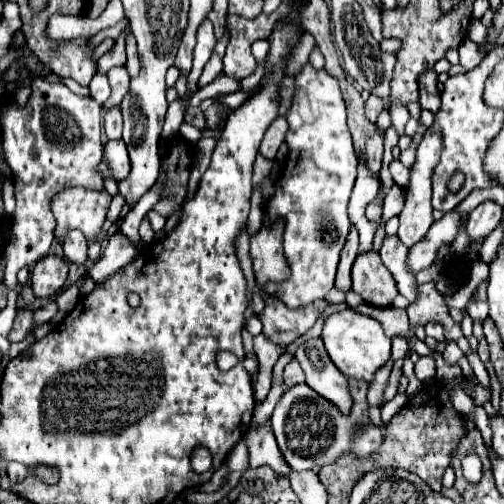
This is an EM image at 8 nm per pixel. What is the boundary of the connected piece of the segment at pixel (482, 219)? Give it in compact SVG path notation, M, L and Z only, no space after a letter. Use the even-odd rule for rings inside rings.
M484 201L482 205L478 205L470 215L468 215L468 235L470 241L478 239L484 241L488 237L488 233L498 225L502 217L502 207L496 205L494 201Z

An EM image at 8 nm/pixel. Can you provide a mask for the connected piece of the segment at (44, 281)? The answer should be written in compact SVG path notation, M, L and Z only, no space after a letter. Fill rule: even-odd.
M46 255L32 269L32 291L36 299L54 297L68 277L68 263L62 257Z

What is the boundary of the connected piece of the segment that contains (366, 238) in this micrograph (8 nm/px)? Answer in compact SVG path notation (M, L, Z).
M358 221L360 225L356 225L358 227L358 233L360 233L360 253L364 253L364 251L370 251L372 249L372 237L374 237L374 233L376 233L376 227L378 227L378 223L380 221L376 221L376 223L368 223L368 221Z

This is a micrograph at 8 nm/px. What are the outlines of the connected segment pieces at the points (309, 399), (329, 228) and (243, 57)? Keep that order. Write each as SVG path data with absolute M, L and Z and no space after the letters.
M350 377L348 387L354 399L352 411L348 415L340 413L334 403L320 397L306 383L290 387L280 397L270 417L270 423L280 451L294 471L308 471L330 465L344 453L356 453L356 457L370 457L370 453L374 453L382 445L382 431L368 417L368 383Z
M306 65L302 73L296 75L294 105L286 119L290 125L286 135L290 147L288 161L264 211L272 219L286 219L284 253L292 275L280 285L266 287L266 291L280 297L288 309L300 309L316 299L324 299L334 287L340 251L350 231L346 205L356 179L356 155L346 125L346 107L338 79L330 77L326 71L316 71L312 65Z
M280 5L272 15L260 13L254 19L246 19L240 15L226 17L226 29L230 35L226 55L224 55L224 73L236 79L250 77L256 71L256 59L250 51L250 45L259 39L268 39L272 27L278 19L290 15L288 5Z

